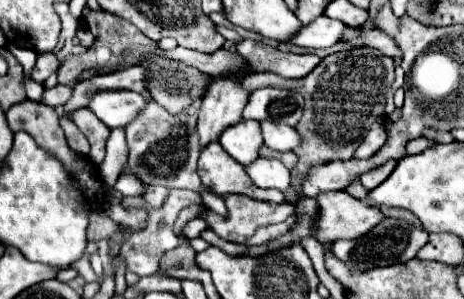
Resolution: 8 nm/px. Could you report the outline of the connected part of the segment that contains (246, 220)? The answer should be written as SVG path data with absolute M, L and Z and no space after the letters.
M226 195L224 201L228 209L226 217L210 209L202 211L198 217L202 217L216 235L234 243L246 243L256 229L282 223L292 213L292 203L264 203L248 199L246 195Z

